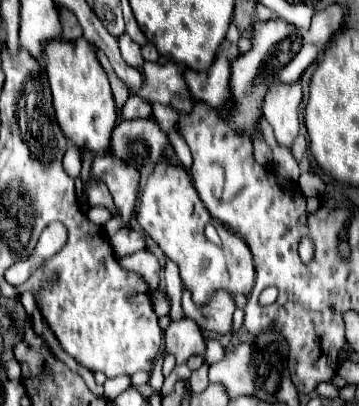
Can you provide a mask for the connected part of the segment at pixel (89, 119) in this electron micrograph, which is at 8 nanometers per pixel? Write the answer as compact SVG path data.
M83 37L73 41L73 45L63 39L49 41L49 45L45 45L45 71L49 75L57 123L61 125L65 137L79 149L91 153L107 151L113 127L117 123L117 109L107 75L97 61L95 49Z

